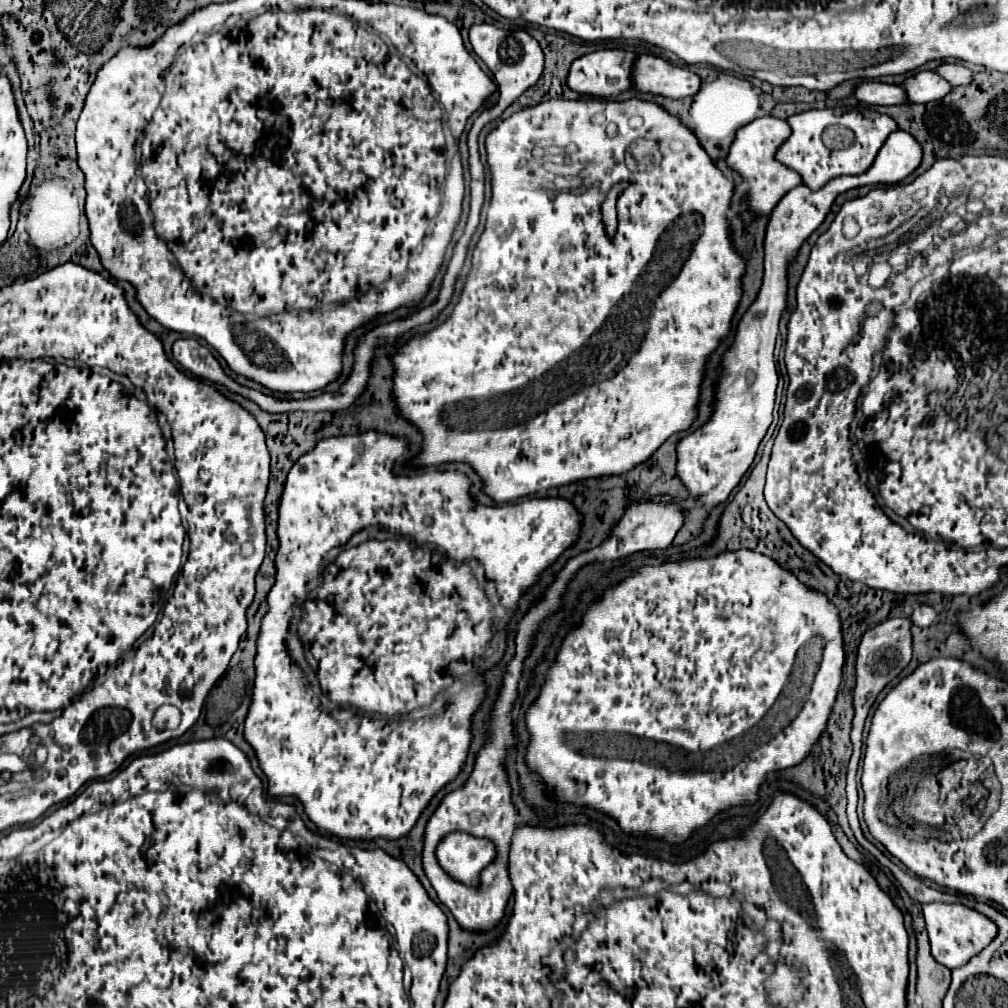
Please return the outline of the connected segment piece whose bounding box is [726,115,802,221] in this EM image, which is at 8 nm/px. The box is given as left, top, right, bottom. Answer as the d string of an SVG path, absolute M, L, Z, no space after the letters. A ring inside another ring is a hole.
M760 117L760 119L754 119L752 123L740 127L736 131L736 137L730 145L730 151L728 151L728 157L726 157L726 163L728 167L732 167L746 183L746 187L742 189L744 191L744 201L740 205L740 219L742 221L752 221L760 215L768 215L776 203L794 187L798 187L802 181L798 177L798 173L794 173L792 169L780 165L774 155L776 155L776 149L782 145L782 141L786 141L786 137L790 137L790 127L786 121L782 119L776 119L776 117Z

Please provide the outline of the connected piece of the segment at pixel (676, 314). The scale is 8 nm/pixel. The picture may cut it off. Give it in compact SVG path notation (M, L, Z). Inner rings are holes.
M552 99L530 109L522 109L512 117L504 119L500 127L496 127L486 137L486 151L488 151L488 165L492 173L492 199L488 207L486 229L478 241L478 247L474 249L470 279L464 287L458 305L454 307L452 317L446 323L436 327L432 333L414 337L410 343L396 349L394 397L398 403L398 411L408 421L412 421L424 437L424 449L414 459L414 465L440 465L450 461L470 463L476 469L476 473L482 477L486 495L490 495L498 503L506 503L538 493L540 489L568 485L578 479L626 473L634 469L638 463L646 461L666 441L666 437L688 429L696 419L696 403L700 397L704 361L716 349L718 341L730 331L732 315L742 297L742 275L746 265L744 259L736 255L736 251L732 249L730 231L726 223L726 213L730 209L730 199L734 195L732 179L724 177L714 167L712 159L698 145L696 135L656 103L640 101L640 99L628 99L622 103L618 101L602 103L600 99L592 99L592 101ZM608 123L616 123L618 127L616 137L606 135ZM638 137L656 139L656 145L662 153L660 165L650 173L632 173L624 163L626 147ZM672 139L680 139L680 151L674 151L670 147ZM568 143L576 147L600 147L600 149L596 149L594 163L588 163L578 173L578 177L582 179L580 187L558 189L554 185L554 175L544 171L542 161L534 159L532 151L536 147L552 147L552 145L566 147ZM620 181L628 181L628 189L624 189L618 195L618 203L616 203L618 233L614 241L610 241L602 221L600 205L606 193ZM548 191L554 191L554 199L550 199Z

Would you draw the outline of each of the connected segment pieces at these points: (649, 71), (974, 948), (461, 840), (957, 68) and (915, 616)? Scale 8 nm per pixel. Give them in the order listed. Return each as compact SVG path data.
M636 55L632 85L642 93L682 99L694 95L700 89L700 79L696 73L674 67L660 57Z
M928 903L922 907L926 929L932 945L932 955L938 963L946 965L948 969L966 965L974 955L978 955L984 947L992 943L992 939L998 935L998 927L994 921L990 921L986 915L960 905L960 903Z
M450 833L438 845L438 861L453 879L476 886L484 867L494 863L496 845L490 839L476 839L466 833Z
M942 63L934 69L938 75L942 75L942 79L946 79L952 87L956 85L966 85L972 77L970 69L966 69L964 65L958 65L958 63Z
M919 604L914 607L914 613L912 613L910 621L918 627L925 628L933 625L937 616L938 614L934 611L934 608L926 604Z

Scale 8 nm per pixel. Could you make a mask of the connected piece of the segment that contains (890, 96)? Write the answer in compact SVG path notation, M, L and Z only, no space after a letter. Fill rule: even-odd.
M864 81L856 83L854 93L858 101L864 101L868 105L900 105L908 103L904 89L898 85L888 85L888 83L878 83L878 81Z

